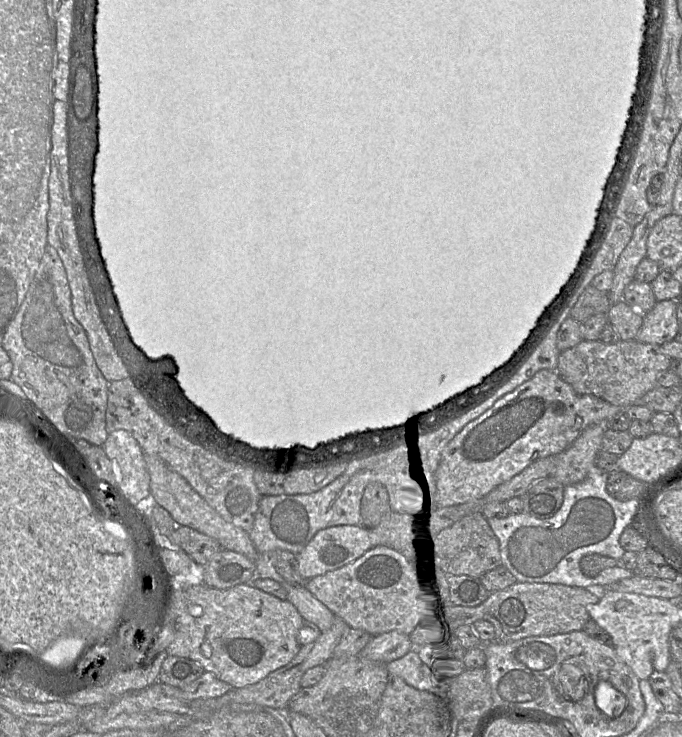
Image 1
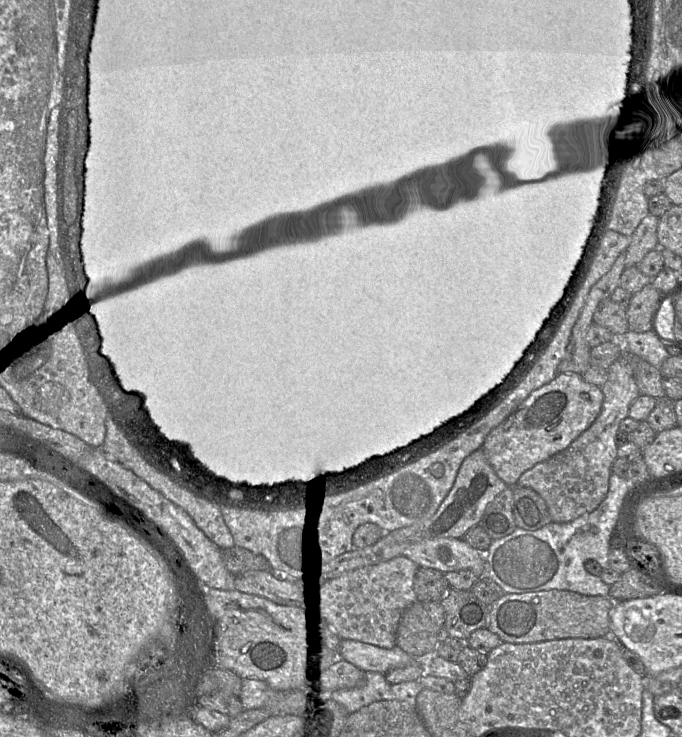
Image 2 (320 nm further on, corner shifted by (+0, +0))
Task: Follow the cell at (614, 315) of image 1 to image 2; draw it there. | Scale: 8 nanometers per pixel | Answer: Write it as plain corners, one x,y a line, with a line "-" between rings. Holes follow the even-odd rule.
651,283
640,292
633,294
626,307
628,331
635,333
653,331
653,319
662,293

